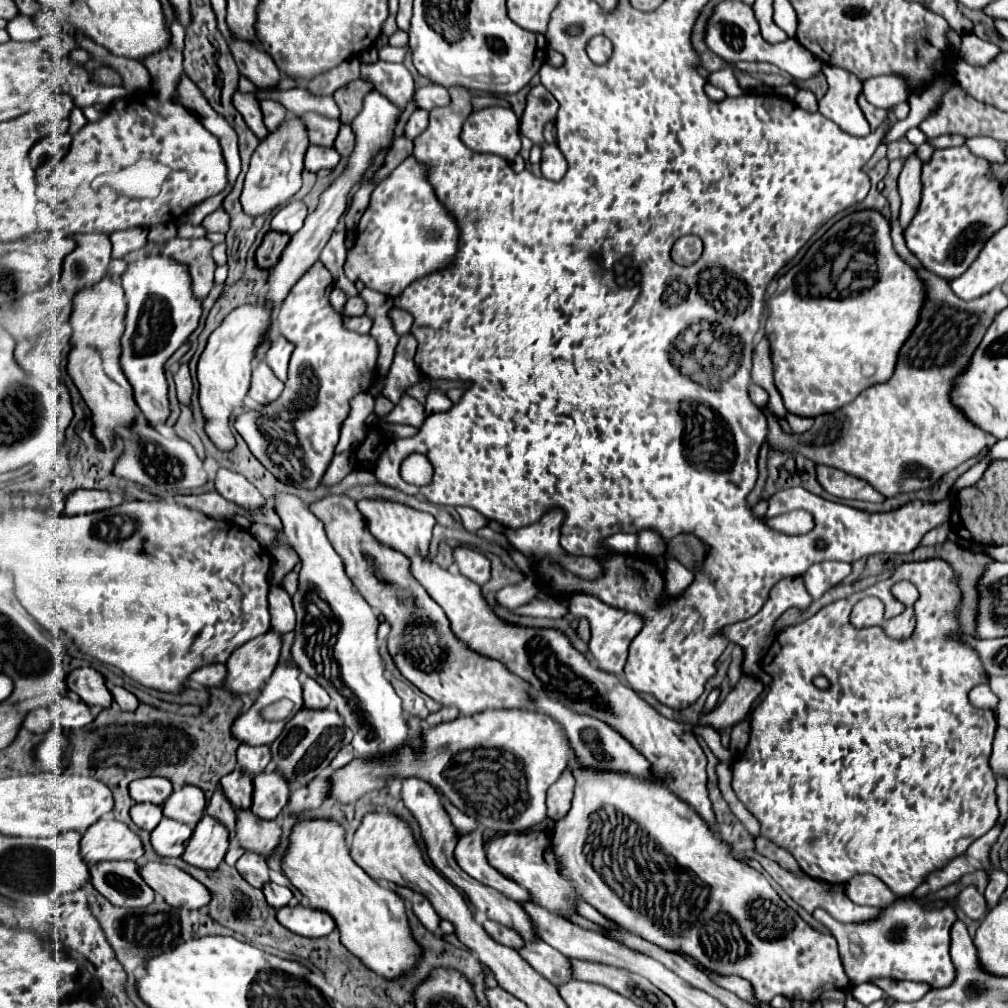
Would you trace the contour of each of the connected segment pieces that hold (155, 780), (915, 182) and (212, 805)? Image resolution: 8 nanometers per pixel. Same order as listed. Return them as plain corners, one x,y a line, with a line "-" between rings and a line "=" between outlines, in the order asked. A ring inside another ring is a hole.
144,777
130,783
130,797
136,803
156,803
162,805
172,793
170,781
164,777
=
912,153
906,159
906,165
904,165
900,179
898,179
898,189
900,189
900,197
902,197
900,223
904,229
908,227
908,223
912,221
912,217
920,205
920,189
922,189
920,167
922,167
922,161
918,159
916,153
=
218,787
212,795
212,799
208,801
208,815
212,815
214,819
218,819
228,831
230,837
234,837
234,825
236,825
236,813
232,803
226,799
222,787

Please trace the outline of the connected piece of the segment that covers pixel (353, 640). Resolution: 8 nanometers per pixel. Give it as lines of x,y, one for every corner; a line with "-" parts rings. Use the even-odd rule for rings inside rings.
276,493
272,501
288,543
298,551
302,561
300,571
300,585
298,593
292,597
292,605
296,611
296,637
292,645
292,661
300,667
300,671
312,679
316,679
330,695
336,711
342,715
348,729
352,729
354,739
352,747
360,759
378,759
388,757
390,753
398,751
406,739
408,739
408,725
406,717
402,713
402,699
396,695
394,687
386,679
384,663
378,653
376,645
376,629
378,629
378,617
370,605
366,605
364,597
356,593
354,585
344,573
344,563
338,557
338,553
332,549
322,521
306,507
306,503
290,493

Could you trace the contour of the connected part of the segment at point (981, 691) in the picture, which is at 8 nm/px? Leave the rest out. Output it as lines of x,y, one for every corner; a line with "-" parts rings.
978,685
968,693
968,699
974,707
982,707
982,709
996,709
996,695
992,693
992,689
988,685

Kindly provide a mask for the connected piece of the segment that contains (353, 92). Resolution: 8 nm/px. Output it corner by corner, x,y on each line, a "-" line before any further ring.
358,79
334,93
334,101
338,103
338,107
342,111
342,115
340,115
342,123
352,123
352,119
362,109
362,101
364,101
366,93
370,93
370,91
374,91
374,85
366,79

